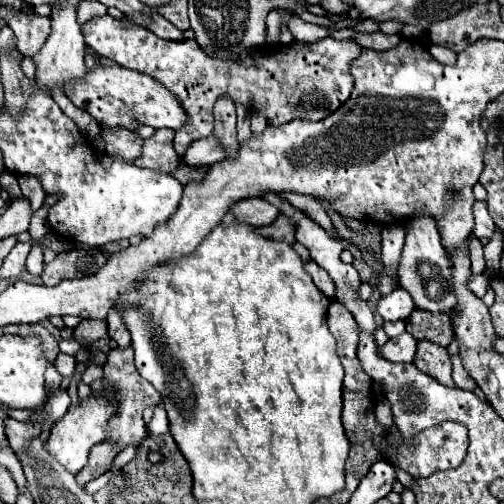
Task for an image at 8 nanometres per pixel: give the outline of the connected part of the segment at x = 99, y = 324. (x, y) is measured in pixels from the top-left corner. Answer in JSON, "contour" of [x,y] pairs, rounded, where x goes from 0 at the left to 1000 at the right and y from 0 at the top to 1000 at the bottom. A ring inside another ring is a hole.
{"contour":[[[165,633],[147,653],[147,671],[153,679],[175,690],[181,681],[196,675],[212,661],[208,635]]]}

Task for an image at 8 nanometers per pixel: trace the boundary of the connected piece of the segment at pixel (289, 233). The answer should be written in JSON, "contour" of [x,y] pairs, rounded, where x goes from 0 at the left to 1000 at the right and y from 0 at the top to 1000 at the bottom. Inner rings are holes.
{"contour":[[[554,429],[546,444],[538,448],[526,448],[526,452],[510,452],[514,464],[530,468],[530,472],[542,472],[542,476],[565,476],[573,484],[585,480],[585,456],[581,456],[581,437],[573,429]]]}

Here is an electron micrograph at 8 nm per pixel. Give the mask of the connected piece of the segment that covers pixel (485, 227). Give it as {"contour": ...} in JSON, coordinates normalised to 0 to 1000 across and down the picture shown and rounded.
{"contour":[[[942,401],[938,425],[942,425],[938,464],[946,472],[958,472],[958,468],[970,468],[974,472],[978,468],[978,456],[982,456],[982,440],[978,440],[978,433],[966,421],[966,405],[962,401]]]}

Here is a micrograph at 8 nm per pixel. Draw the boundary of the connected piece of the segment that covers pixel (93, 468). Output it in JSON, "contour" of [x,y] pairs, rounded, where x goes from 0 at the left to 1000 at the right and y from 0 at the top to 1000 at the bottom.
{"contour":[[[212,877],[188,881],[188,885],[181,889],[173,925],[153,940],[153,956],[157,956],[161,964],[169,964],[173,956],[204,944],[212,933],[220,933],[224,909],[228,909],[228,889],[220,889],[220,881],[212,881]]]}

